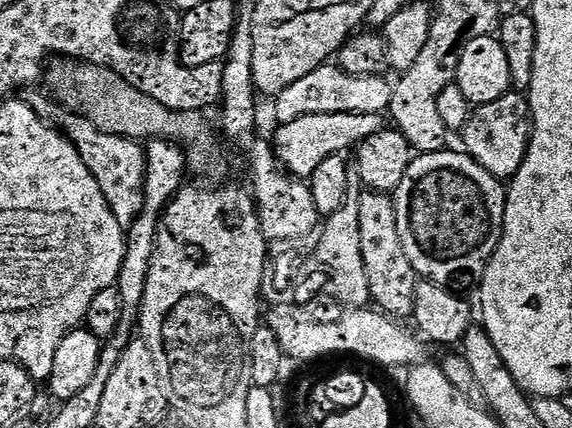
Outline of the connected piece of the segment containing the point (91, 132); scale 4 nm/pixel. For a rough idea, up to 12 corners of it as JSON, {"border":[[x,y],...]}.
{"border":[[45,90],[20,97],[58,121],[124,229],[146,205],[146,148],[102,133]]}

